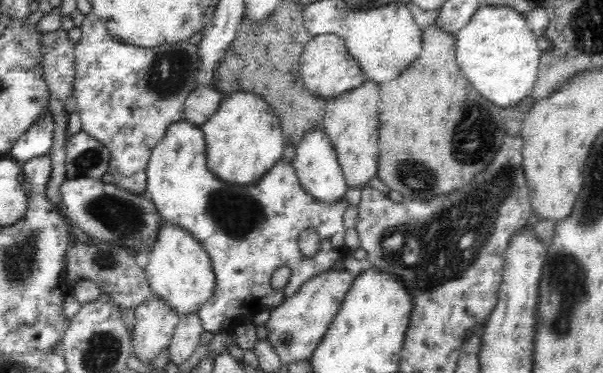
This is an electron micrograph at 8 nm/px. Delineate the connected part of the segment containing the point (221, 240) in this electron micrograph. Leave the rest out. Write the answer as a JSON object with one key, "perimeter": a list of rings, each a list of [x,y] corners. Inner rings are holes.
{"perimeter":[[[183,120],[173,124],[167,133],[163,136],[163,139],[155,146],[152,150],[152,155],[150,156],[149,162],[146,168],[146,191],[149,192],[151,200],[155,203],[159,214],[163,222],[168,222],[169,224],[175,226],[176,228],[186,230],[193,238],[199,241],[199,244],[207,251],[209,258],[211,259],[211,264],[213,265],[213,271],[216,277],[216,283],[214,286],[214,295],[207,300],[206,304],[197,312],[200,316],[202,322],[202,328],[205,332],[210,332],[214,336],[221,335],[222,333],[232,331],[241,323],[250,321],[255,314],[263,311],[269,310],[271,307],[279,306],[279,303],[284,301],[286,296],[291,296],[295,294],[299,287],[307,282],[312,277],[318,276],[319,274],[328,272],[332,269],[333,265],[337,260],[342,259],[347,253],[344,238],[345,230],[344,227],[344,212],[345,209],[350,205],[347,199],[344,197],[338,204],[325,206],[323,204],[317,204],[315,200],[312,200],[308,194],[301,188],[298,176],[296,175],[294,166],[292,162],[285,163],[281,161],[281,158],[275,162],[275,166],[269,170],[262,178],[261,181],[257,181],[253,184],[252,189],[247,188],[245,185],[232,185],[228,182],[220,181],[209,169],[206,163],[206,143],[203,132],[200,127],[191,125],[189,122]],[[305,229],[313,229],[320,238],[319,246],[316,248],[316,253],[314,255],[305,255],[302,250],[299,249],[299,237],[300,234]],[[280,266],[287,266],[291,269],[291,277],[288,281],[286,292],[281,292],[275,288],[271,287],[271,280],[273,273]]]}

